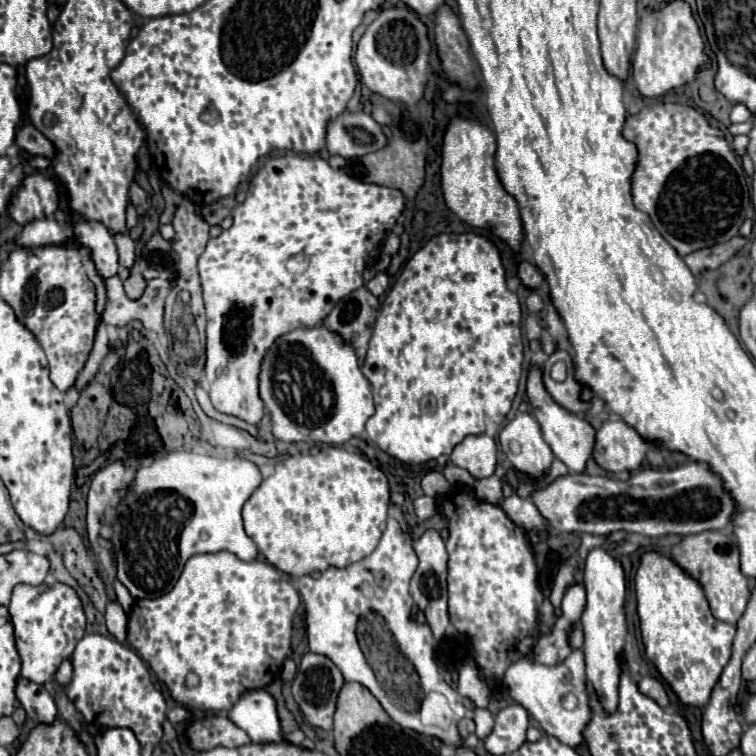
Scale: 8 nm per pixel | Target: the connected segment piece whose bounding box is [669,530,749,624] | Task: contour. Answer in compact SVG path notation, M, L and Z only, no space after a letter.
M719 530L717 532L691 534L691 536L685 536L677 546L673 546L669 550L669 556L685 572L689 572L695 580L701 582L713 616L723 620L723 622L737 624L737 620L745 612L745 606L747 606L747 600L749 600L749 580L741 572L739 548L737 548L735 538L731 534L719 532Z

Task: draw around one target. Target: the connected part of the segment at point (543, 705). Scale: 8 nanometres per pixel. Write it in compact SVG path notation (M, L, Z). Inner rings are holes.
M573 650L561 664L545 666L535 660L519 660L509 666L509 670L503 676L503 684L509 692L509 696L527 708L527 712L537 720L543 732L549 736L555 736L559 742L577 748L583 742L583 730L591 720L591 708L589 708L589 684L585 678L585 660L583 650ZM573 694L577 698L577 706L573 710L567 710L563 706L563 696Z

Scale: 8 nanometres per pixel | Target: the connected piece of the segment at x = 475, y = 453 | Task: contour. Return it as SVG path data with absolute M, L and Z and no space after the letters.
M487 434L467 436L453 448L451 462L469 470L475 478L493 476L497 466L497 444Z

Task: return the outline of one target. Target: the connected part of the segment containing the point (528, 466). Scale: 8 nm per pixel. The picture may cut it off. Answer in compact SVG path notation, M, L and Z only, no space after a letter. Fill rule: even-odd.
M529 412L515 416L501 430L499 444L515 470L527 474L531 480L547 474L555 458L549 444L543 440L537 420Z

